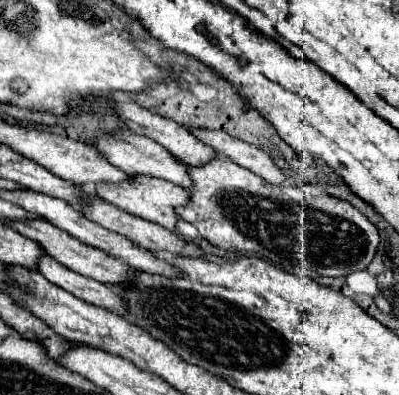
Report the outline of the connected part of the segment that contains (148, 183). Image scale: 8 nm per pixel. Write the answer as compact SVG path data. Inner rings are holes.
M132 175L128 181L122 183L98 183L94 185L94 191L98 197L102 197L104 201L120 207L126 213L132 213L136 217L142 217L146 221L158 223L166 229L174 229L178 223L178 215L176 215L176 207L184 205L188 199L188 191L184 187L172 185L164 179L156 179L150 175Z

